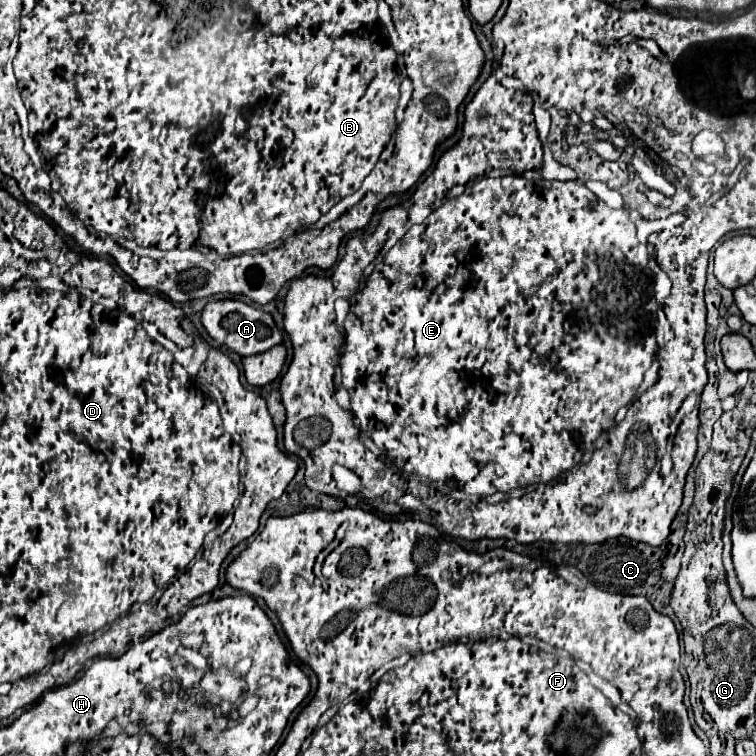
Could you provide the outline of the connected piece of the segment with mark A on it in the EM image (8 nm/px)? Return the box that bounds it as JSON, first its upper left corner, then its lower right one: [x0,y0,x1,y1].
[202,300,282,356]

